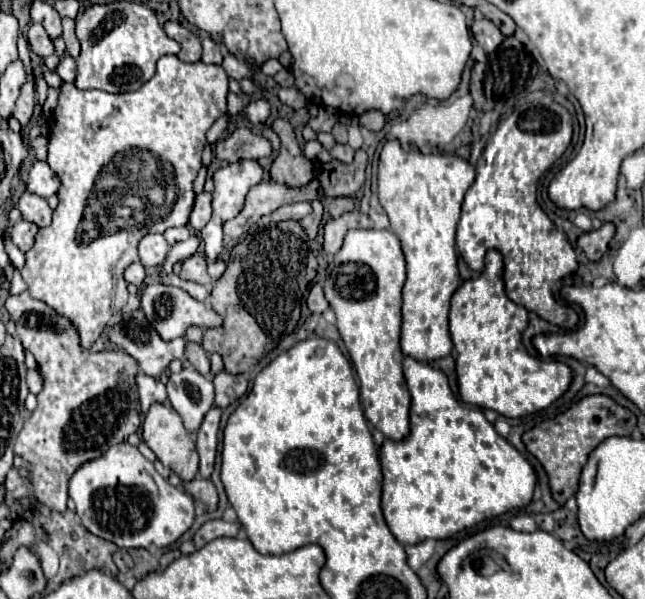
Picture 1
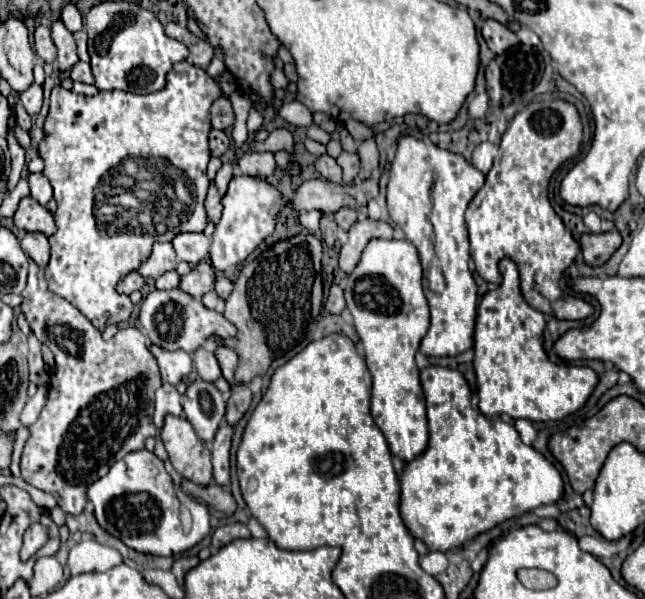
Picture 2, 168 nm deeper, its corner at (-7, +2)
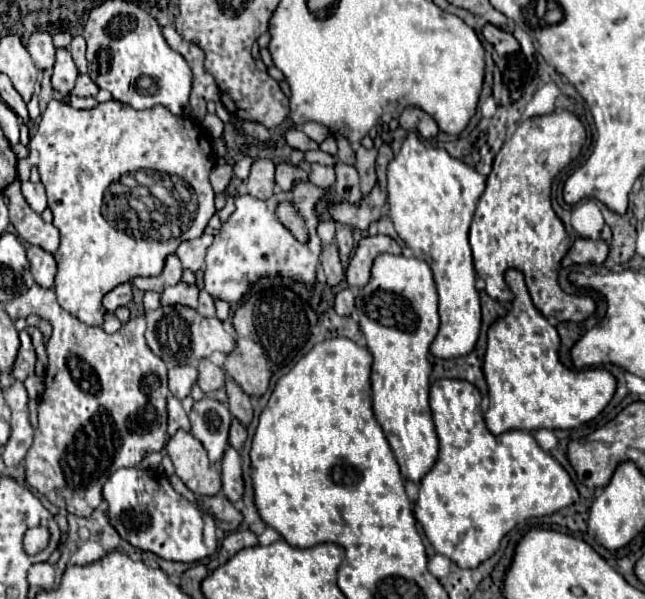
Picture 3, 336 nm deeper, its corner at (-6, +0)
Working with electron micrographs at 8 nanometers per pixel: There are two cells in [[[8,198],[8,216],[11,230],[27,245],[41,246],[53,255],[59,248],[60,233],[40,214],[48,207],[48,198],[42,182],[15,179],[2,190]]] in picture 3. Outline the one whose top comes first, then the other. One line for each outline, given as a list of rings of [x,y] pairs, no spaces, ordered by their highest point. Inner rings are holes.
[[[15,179],[2,190],[8,198],[8,216],[11,230],[20,241],[27,245],[41,246],[53,255],[59,248],[60,233],[52,223],[45,222],[40,214],[36,214],[21,192],[20,180]]]
[[[24,181],[20,183],[21,192],[28,202],[28,206],[36,212],[36,214],[42,214],[45,208],[48,207],[48,198],[46,196],[45,187],[42,182],[30,182]]]

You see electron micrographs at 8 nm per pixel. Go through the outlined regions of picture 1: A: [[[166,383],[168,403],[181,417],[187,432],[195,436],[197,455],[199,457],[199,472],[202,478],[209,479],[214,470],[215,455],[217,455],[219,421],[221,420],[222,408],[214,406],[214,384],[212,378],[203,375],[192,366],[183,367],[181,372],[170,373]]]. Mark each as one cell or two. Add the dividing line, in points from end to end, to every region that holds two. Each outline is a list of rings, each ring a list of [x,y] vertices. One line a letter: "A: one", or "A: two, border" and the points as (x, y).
A: two, border (213, 405), (202, 417), (194, 435)

